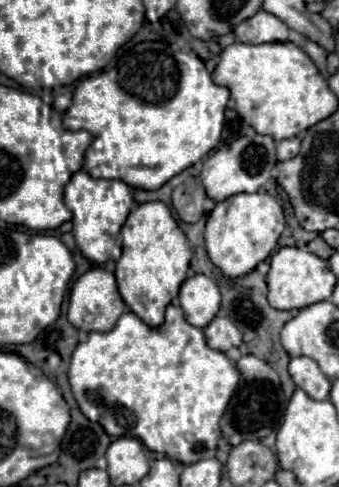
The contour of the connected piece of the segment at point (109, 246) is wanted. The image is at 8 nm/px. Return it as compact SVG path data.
M79 170L71 176L65 186L65 204L73 212L73 236L81 254L95 262L105 264L107 260L119 260L121 246L117 242L119 230L129 216L133 206L133 192L125 182L119 180L97 180L91 178L85 170Z

